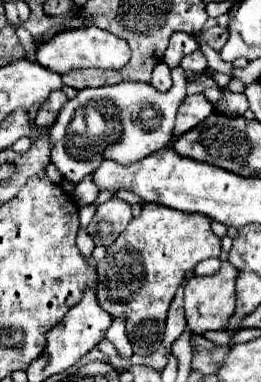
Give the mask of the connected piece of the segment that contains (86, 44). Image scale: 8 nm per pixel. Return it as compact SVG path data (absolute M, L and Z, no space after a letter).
M81 27L81 29L63 29L53 37L49 37L47 41L39 43L35 57L43 67L63 75L71 69L83 69L83 67L121 69L131 59L131 49L121 37L109 31L103 31L99 27Z

